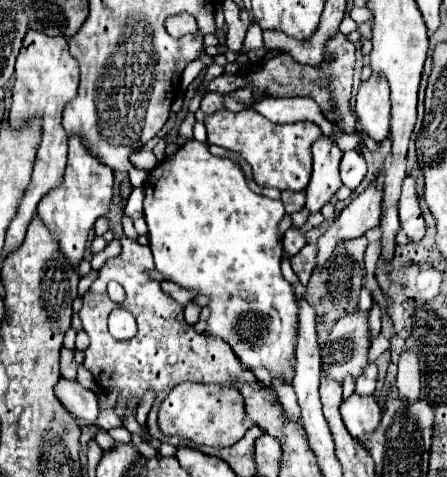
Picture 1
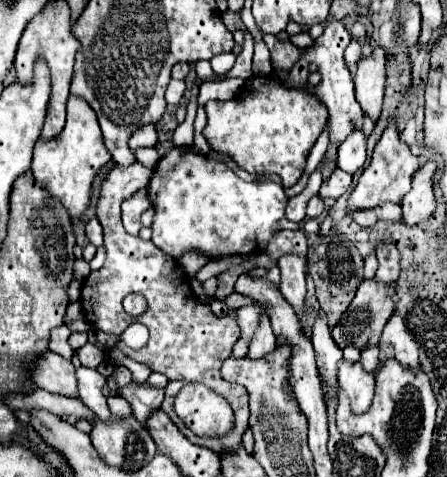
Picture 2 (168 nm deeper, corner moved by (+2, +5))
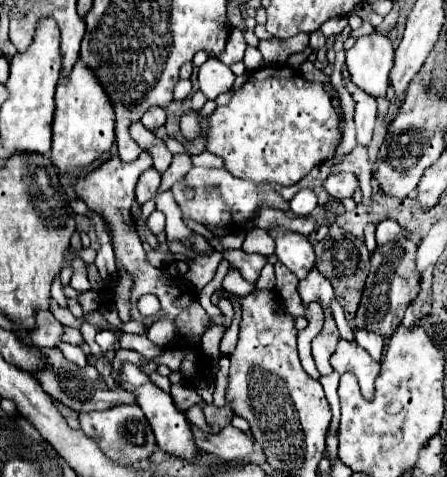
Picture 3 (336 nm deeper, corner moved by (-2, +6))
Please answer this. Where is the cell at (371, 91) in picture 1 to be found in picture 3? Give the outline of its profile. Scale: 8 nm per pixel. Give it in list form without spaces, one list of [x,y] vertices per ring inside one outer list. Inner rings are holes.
[[[381,33],[359,37],[357,43],[347,51],[347,69],[351,73],[351,81],[375,99],[387,97],[393,51],[393,45]]]

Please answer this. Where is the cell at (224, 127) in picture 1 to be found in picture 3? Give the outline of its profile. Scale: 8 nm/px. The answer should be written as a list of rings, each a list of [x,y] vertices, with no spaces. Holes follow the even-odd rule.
[[[263,67],[259,71],[263,71],[261,83],[251,77],[227,105],[217,107],[209,117],[207,151],[223,157],[225,167],[239,179],[251,179],[257,183],[273,181],[289,187],[303,179],[315,165],[333,157],[339,143],[339,115],[321,83],[309,83],[289,67]]]

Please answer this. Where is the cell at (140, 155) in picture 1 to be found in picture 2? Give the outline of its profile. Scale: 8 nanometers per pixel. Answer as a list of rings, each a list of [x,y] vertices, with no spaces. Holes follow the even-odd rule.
[[[149,124],[149,126],[139,126],[131,140],[129,140],[129,146],[131,150],[135,152],[137,148],[145,148],[145,146],[155,146],[157,144],[157,130],[155,130],[155,124]]]

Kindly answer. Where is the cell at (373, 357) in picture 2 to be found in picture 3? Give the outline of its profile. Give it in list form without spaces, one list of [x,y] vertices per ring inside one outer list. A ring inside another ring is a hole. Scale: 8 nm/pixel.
[[[357,331],[355,333],[355,341],[375,359],[379,361],[381,359],[381,353],[383,353],[383,337],[377,335],[377,333],[369,333],[369,331]]]

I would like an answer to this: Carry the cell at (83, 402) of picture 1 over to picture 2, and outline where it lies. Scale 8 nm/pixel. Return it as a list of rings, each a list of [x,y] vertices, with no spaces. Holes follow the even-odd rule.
[[[45,350],[45,358],[37,362],[37,370],[33,370],[33,382],[47,392],[77,398],[77,378],[71,360],[65,360],[51,350]]]

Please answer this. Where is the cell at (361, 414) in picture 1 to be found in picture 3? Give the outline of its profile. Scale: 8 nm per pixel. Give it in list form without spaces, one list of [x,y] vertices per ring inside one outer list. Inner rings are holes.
[[[339,341],[337,351],[331,355],[331,365],[337,373],[353,373],[359,379],[361,395],[369,401],[375,397],[375,379],[379,375],[379,363],[365,353],[357,343]]]

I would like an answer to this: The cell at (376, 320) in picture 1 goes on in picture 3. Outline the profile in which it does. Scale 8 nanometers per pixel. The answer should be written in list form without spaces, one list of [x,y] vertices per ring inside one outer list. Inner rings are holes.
[[[383,221],[381,225],[377,225],[375,231],[375,239],[377,245],[385,245],[385,243],[395,243],[399,237],[403,235],[403,229],[395,223],[395,221]]]

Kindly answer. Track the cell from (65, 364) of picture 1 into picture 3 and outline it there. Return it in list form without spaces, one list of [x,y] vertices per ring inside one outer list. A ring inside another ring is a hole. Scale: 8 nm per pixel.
[[[37,313],[37,333],[29,333],[29,339],[39,347],[57,347],[63,329],[65,327],[51,313]]]

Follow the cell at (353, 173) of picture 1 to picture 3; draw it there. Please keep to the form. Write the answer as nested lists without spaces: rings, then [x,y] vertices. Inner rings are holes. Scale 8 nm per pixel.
[[[345,81],[347,91],[353,95],[355,101],[355,127],[357,127],[357,145],[369,147],[373,139],[373,127],[375,127],[375,113],[377,113],[377,103],[373,97],[367,93],[361,93],[351,81]]]

